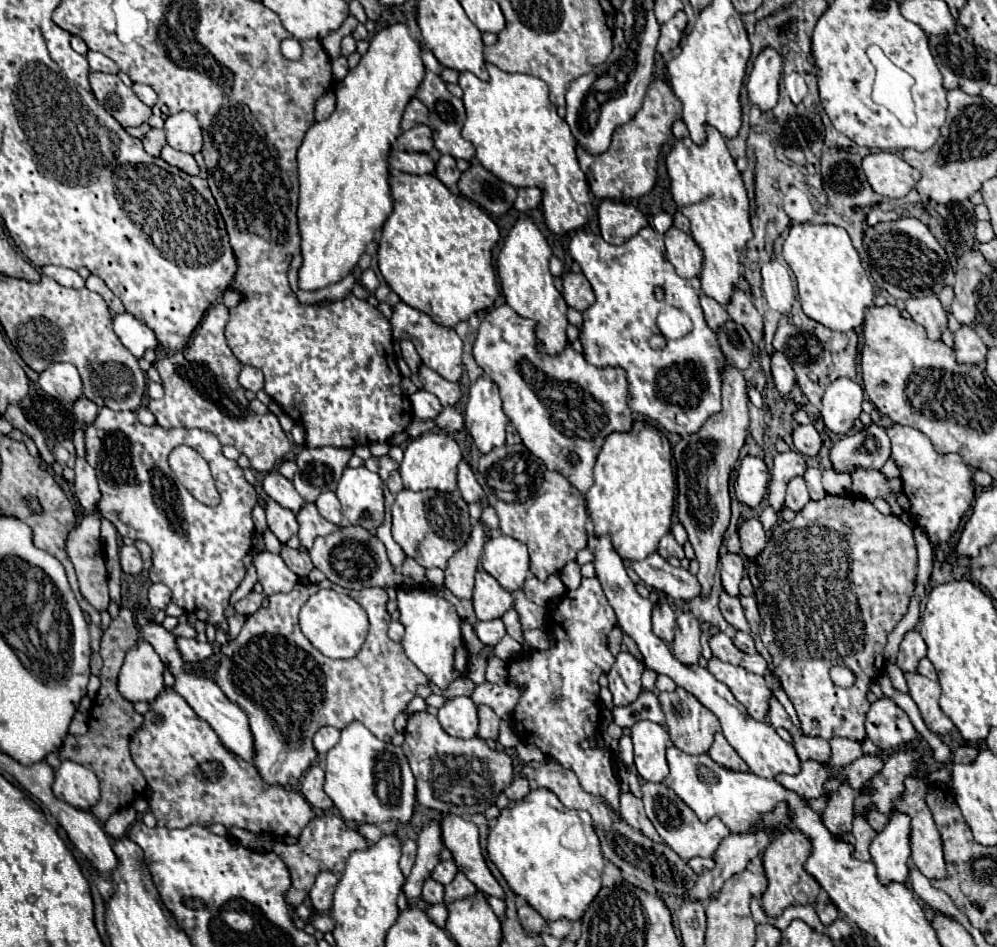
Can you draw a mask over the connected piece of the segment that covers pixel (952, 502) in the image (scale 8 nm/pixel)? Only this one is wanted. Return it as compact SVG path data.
M910 426L886 428L892 440L892 458L900 468L904 494L912 502L910 516L928 532L930 542L946 542L974 502L972 468L958 454L936 454L928 438Z

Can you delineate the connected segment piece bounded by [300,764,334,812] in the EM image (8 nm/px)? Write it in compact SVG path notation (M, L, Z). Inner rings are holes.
M318 764L310 766L304 774L302 774L302 794L304 798L310 802L310 806L318 812L328 812L332 810L332 800L326 796L324 792L324 772Z

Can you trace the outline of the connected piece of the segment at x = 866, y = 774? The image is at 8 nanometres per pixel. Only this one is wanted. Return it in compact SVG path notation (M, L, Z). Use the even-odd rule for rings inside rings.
M882 752L878 756L862 756L854 760L854 764L848 764L846 768L842 768L842 774L852 788L860 790L866 784L866 780L870 780L878 770L882 770L882 764L886 758L888 758L888 752Z

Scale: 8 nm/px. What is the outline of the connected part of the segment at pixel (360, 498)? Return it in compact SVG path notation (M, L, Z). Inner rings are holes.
M366 466L346 468L336 496L342 504L342 516L350 524L362 524L364 528L378 528L384 520L384 484L376 472L370 472Z

